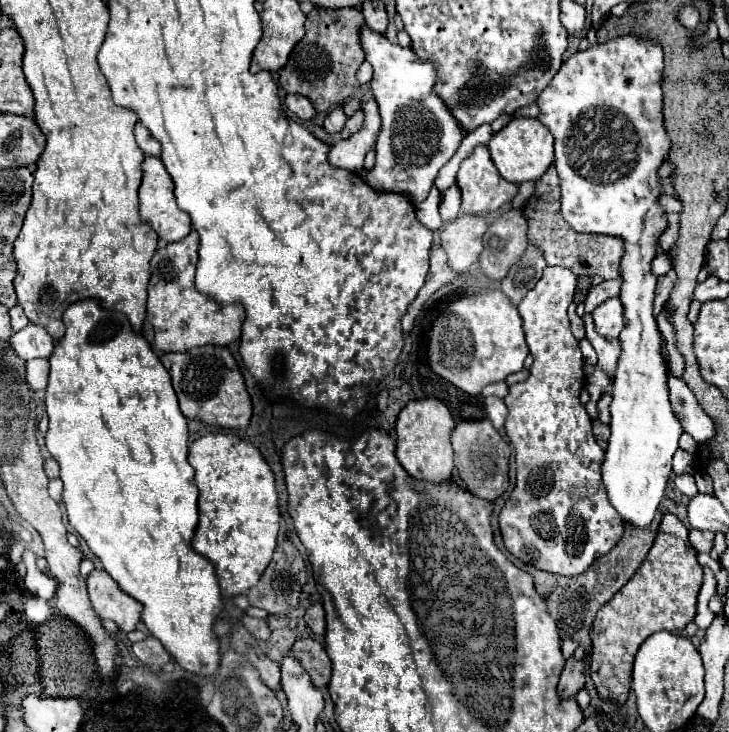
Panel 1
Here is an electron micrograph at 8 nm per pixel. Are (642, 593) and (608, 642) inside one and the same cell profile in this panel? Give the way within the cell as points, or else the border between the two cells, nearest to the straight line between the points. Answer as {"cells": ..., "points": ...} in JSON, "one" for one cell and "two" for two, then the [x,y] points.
{"cells":"one","points":[[640,616],[620,634]]}

